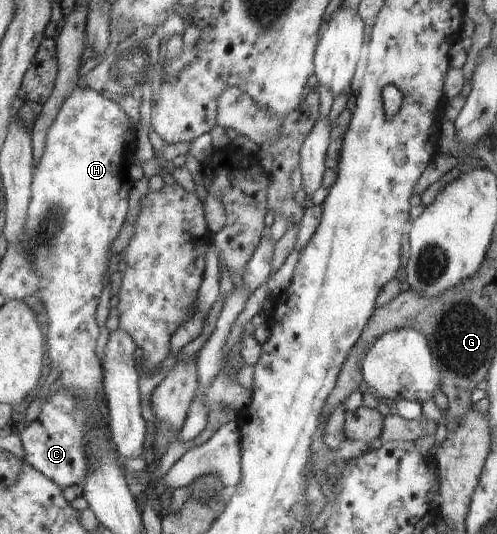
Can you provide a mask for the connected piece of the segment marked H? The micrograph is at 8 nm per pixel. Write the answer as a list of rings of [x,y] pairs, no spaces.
[[[77,85],[74,90],[64,98],[64,102],[62,102],[62,106],[60,106],[56,118],[54,118],[52,124],[50,124],[48,128],[42,158],[40,158],[38,164],[35,164],[33,170],[31,198],[28,203],[26,222],[22,228],[24,245],[21,249],[24,251],[21,253],[30,261],[30,266],[32,266],[34,274],[38,276],[38,288],[35,289],[32,296],[36,296],[42,301],[49,317],[49,330],[46,338],[49,338],[50,367],[54,367],[58,370],[59,378],[62,380],[64,389],[73,390],[78,398],[81,398],[84,402],[88,402],[88,404],[96,404],[96,398],[98,398],[100,390],[103,390],[103,368],[100,360],[96,358],[96,342],[98,342],[98,337],[100,336],[100,330],[98,324],[96,324],[96,306],[98,306],[102,289],[105,287],[104,276],[108,274],[107,267],[110,244],[112,244],[112,241],[118,236],[120,227],[126,221],[126,214],[128,213],[128,194],[130,194],[134,181],[130,177],[128,169],[136,161],[134,148],[136,148],[136,134],[131,120],[124,110],[113,100],[104,98],[102,93],[90,89],[89,87],[83,88]]]

